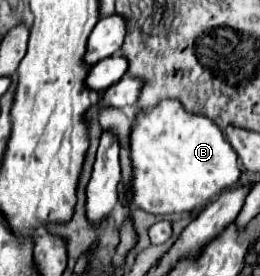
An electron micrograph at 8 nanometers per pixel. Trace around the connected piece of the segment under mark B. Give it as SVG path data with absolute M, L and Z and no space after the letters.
M175 98L161 100L155 108L137 112L129 136L129 152L131 182L129 186L121 182L119 202L149 214L167 216L201 208L211 196L231 188L241 176L237 154L217 124L207 116L187 112Z

